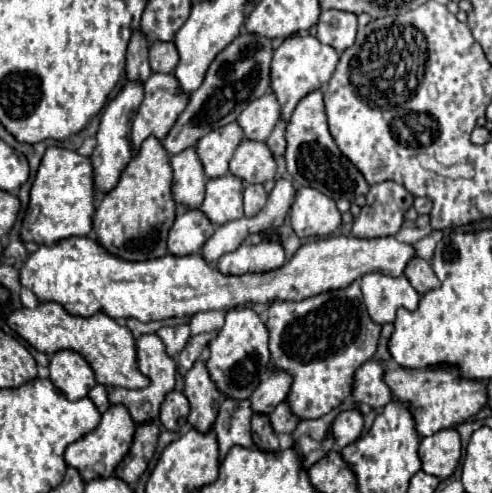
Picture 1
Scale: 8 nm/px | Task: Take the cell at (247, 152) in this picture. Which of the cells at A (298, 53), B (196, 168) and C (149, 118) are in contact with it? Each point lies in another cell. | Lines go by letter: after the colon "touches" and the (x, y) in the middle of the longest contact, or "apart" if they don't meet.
A: touches (270, 150)
B: apart
C: apart

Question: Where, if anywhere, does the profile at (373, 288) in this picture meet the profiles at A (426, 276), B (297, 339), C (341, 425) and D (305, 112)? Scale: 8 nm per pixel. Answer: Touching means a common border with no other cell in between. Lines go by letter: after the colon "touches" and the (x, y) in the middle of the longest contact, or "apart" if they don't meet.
A: touches (411, 285)
B: touches (366, 306)
C: apart
D: apart

